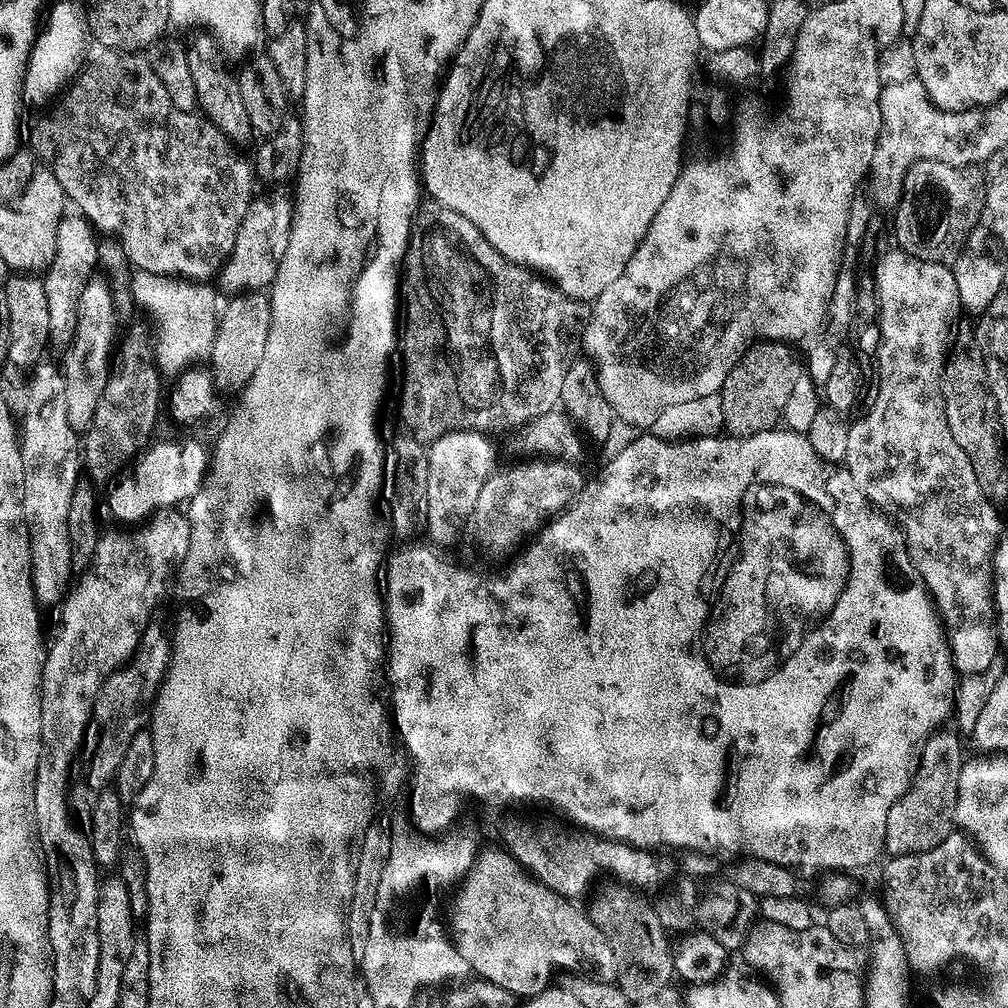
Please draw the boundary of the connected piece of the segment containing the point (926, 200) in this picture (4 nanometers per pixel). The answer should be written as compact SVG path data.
M919 160L904 175L900 201L896 203L896 244L901 252L922 262L955 265L970 238L986 202L983 167L950 166L937 160Z

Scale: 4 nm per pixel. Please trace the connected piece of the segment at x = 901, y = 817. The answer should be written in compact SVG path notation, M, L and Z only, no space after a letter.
M937 730L928 737L918 762L918 770L902 798L890 806L890 814L886 814L886 836L884 838L884 852L889 857L918 854L926 850L934 850L942 838L946 838L954 831L956 824L956 803L958 802L958 778L966 763L964 748L960 745L961 737L955 731L944 732Z

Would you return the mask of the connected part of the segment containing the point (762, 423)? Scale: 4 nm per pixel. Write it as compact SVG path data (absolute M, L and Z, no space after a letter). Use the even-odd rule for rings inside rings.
M757 342L730 370L724 387L718 395L722 402L724 428L738 437L757 436L777 427L784 407L796 392L796 383L802 376L802 364L796 361L789 345L784 342Z

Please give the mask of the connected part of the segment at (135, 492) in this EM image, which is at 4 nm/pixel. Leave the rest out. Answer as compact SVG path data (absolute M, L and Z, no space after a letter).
M196 440L185 445L150 446L124 483L117 488L112 501L111 517L120 522L143 523L157 512L172 510L197 496L204 484L209 451Z

